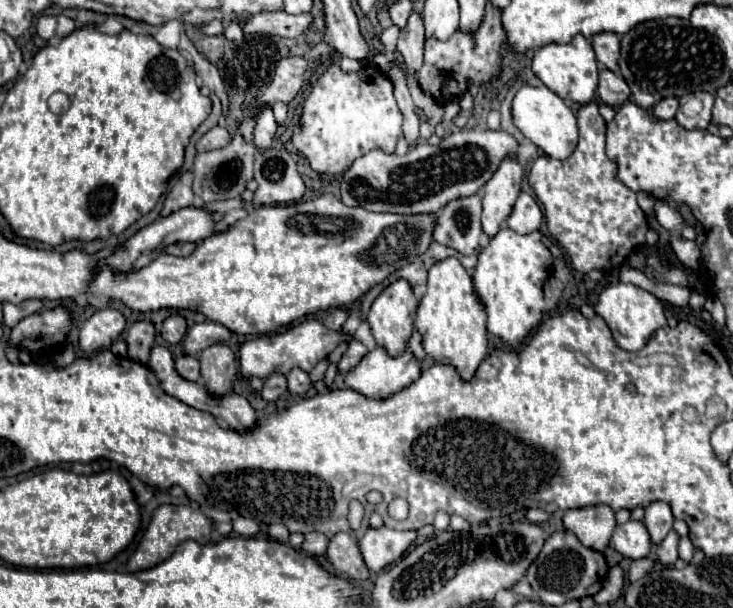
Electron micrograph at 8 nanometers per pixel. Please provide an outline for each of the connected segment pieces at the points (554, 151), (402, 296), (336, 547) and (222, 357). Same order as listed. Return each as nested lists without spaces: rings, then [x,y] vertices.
[[[523,85],[517,91],[517,95],[513,97],[511,113],[513,113],[515,127],[527,139],[531,139],[537,147],[541,147],[547,155],[551,155],[555,159],[567,159],[567,155],[571,155],[571,151],[575,149],[575,143],[577,143],[577,121],[575,121],[575,113],[551,89],[547,89],[543,85],[541,87]]]
[[[403,279],[391,283],[377,299],[375,303],[371,305],[371,311],[369,311],[369,325],[371,325],[371,331],[373,331],[373,337],[377,341],[377,345],[385,347],[385,351],[391,355],[391,357],[399,357],[407,343],[409,343],[409,337],[413,333],[413,323],[415,323],[415,315],[417,315],[417,299],[411,291],[411,285]]]
[[[337,533],[329,539],[325,557],[331,563],[331,567],[341,575],[347,575],[355,581],[365,581],[369,577],[357,541],[347,533]]]
[[[213,343],[203,349],[199,353],[199,363],[207,391],[213,395],[225,395],[231,391],[237,377],[237,359],[225,343]]]

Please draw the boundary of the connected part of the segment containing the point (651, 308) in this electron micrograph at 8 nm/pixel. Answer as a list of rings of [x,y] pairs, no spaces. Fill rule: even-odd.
[[[613,283],[607,289],[601,291],[599,301],[595,305],[595,313],[605,319],[609,325],[615,343],[625,349],[625,351],[639,351],[647,345],[651,335],[667,325],[667,319],[663,315],[663,305],[661,301],[651,295],[649,291],[643,291],[635,285],[625,285],[625,283]]]

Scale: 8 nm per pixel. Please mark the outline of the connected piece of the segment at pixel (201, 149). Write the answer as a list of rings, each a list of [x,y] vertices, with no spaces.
[[[215,125],[211,131],[207,131],[199,141],[197,141],[197,153],[205,153],[205,151],[213,151],[213,149],[221,149],[231,141],[231,135],[225,127]]]

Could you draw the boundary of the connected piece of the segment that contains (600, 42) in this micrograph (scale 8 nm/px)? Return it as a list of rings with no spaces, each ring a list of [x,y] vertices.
[[[615,33],[595,35],[593,37],[593,49],[595,49],[595,57],[601,65],[611,69],[613,73],[619,73],[619,55],[621,55],[619,35],[615,35]]]

